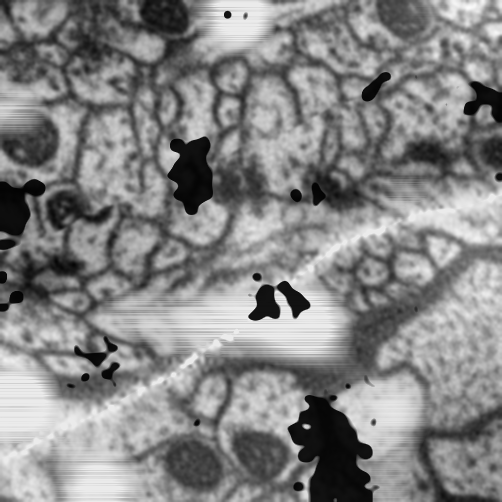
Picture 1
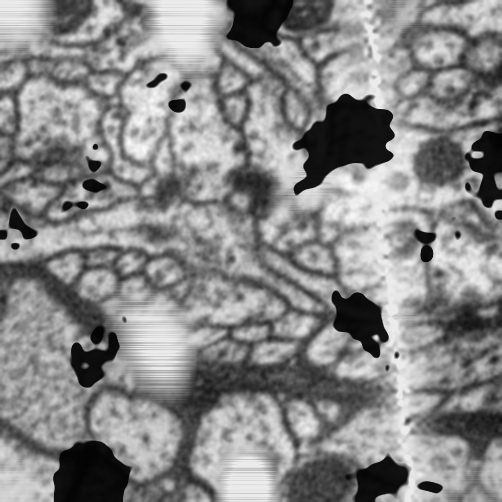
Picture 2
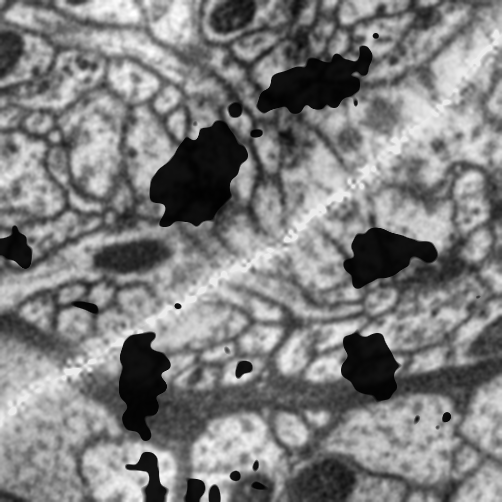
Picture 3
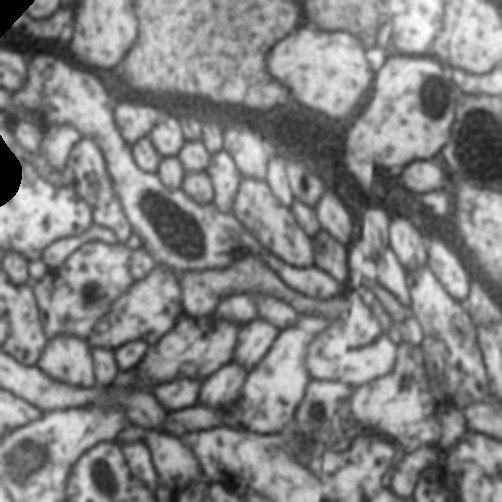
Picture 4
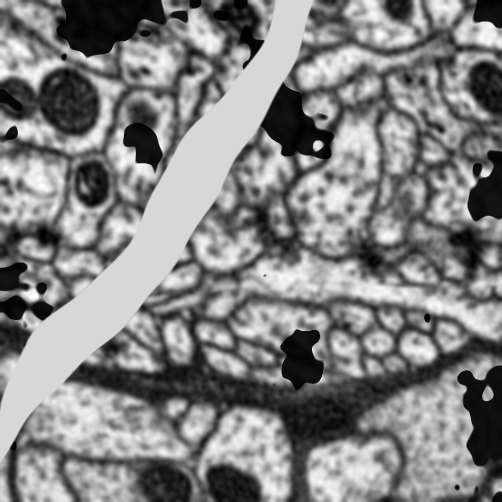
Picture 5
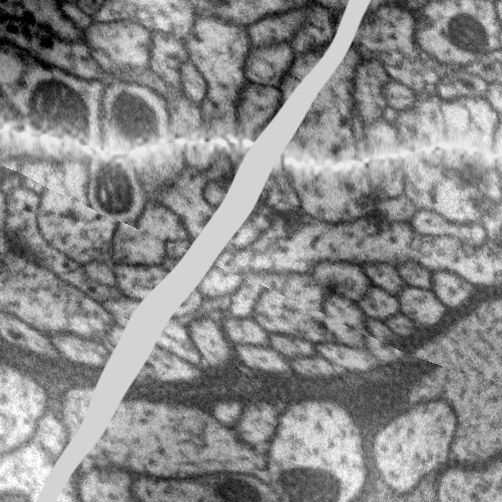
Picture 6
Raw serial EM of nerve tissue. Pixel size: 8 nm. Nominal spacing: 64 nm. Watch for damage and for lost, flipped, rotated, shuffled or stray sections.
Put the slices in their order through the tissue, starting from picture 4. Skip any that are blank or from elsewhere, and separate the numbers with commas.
4, 3, 2, 1, 5, 6

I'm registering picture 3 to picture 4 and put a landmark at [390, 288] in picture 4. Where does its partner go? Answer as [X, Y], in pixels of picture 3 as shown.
[336, 324]

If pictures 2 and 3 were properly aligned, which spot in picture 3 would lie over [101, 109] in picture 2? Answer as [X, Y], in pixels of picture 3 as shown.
[50, 146]

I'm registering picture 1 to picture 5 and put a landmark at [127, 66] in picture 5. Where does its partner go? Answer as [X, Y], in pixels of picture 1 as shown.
[72, 88]

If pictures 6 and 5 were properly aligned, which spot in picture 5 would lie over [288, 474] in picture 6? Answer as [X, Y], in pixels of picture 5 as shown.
[216, 467]

